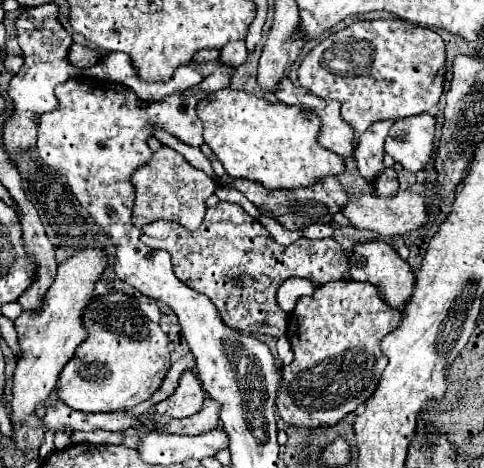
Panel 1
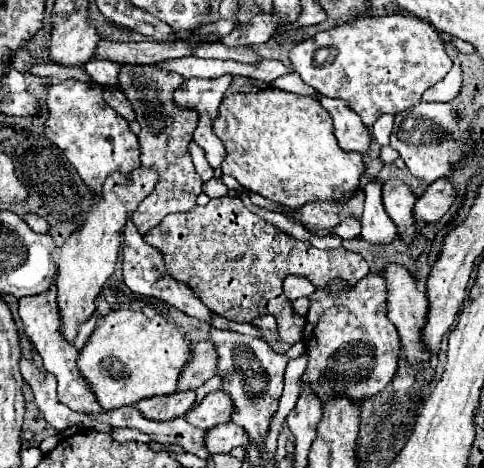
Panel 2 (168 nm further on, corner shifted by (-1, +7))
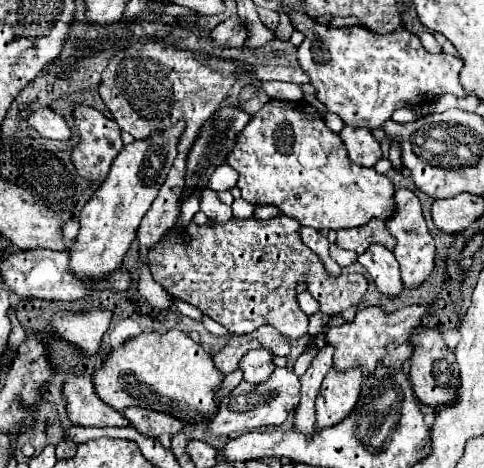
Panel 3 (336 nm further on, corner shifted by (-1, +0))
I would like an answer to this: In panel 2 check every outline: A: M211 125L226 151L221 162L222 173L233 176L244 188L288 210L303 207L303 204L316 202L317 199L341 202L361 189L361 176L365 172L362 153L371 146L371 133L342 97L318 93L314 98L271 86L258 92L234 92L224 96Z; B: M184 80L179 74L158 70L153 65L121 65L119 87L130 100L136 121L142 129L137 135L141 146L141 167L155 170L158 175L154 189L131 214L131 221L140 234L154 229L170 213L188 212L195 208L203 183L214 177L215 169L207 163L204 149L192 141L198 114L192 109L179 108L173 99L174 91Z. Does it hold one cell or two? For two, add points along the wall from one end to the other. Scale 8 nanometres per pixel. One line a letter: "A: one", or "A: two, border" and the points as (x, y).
A: two, border (314, 98), (329, 115), (339, 146), (344, 150), (361, 153)
B: two, border (191, 141), (187, 144), (187, 150), (191, 155), (195, 171), (203, 182)

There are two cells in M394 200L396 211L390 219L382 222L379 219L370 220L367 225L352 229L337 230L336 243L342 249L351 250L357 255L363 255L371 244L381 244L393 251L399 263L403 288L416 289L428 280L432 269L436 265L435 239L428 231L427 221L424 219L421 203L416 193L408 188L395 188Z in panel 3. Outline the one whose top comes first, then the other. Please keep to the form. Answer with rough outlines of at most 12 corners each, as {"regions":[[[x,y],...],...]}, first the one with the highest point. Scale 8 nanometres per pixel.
{"regions":[[[395,188],[385,225],[403,288],[428,280],[437,258],[420,200]],[[385,222],[337,230],[342,249],[363,255],[371,244],[394,252],[397,241]]]}

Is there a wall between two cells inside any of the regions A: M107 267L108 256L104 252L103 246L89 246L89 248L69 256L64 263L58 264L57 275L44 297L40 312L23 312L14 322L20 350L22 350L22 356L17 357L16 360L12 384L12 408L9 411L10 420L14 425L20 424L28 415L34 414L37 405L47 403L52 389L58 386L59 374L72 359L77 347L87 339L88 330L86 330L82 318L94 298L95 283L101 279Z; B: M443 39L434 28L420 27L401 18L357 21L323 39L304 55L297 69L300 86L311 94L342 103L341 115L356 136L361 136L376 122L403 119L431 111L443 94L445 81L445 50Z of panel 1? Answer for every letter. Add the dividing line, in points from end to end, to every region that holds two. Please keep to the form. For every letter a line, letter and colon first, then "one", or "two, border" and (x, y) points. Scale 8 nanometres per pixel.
A: one
B: one

